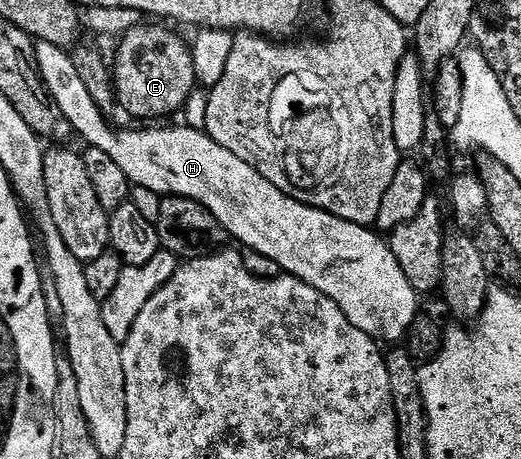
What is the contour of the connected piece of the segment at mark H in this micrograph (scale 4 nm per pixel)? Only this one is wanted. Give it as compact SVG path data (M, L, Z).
M51 43L34 44L35 49L35 63L39 66L39 75L43 78L43 85L47 88L47 93L51 97L52 103L59 108L59 111L69 121L72 132L76 136L80 135L84 139L84 144L87 147L96 147L102 152L107 153L109 157L117 163L118 168L125 173L125 177L131 185L137 187L144 187L152 190L153 193L159 196L180 195L183 198L191 198L195 202L199 202L212 216L220 223L224 232L228 236L231 235L239 243L244 243L242 246L249 251L256 251L261 253L261 257L269 257L269 261L273 261L279 267L280 272L291 275L295 279L305 281L305 285L313 285L313 289L317 289L325 297L329 297L341 309L341 313L345 313L345 317L349 317L349 321L353 325L357 325L357 329L361 329L361 333L365 333L369 338L378 341L380 344L395 345L395 343L404 338L409 329L409 325L413 325L415 316L420 314L421 307L419 307L420 296L413 289L413 285L409 285L409 279L405 277L405 273L401 273L401 265L397 265L397 257L393 257L388 240L382 234L376 233L370 226L362 227L353 221L345 221L341 217L333 217L333 213L322 211L316 207L305 205L301 201L297 201L293 197L289 197L285 193L281 193L281 189L274 187L269 180L261 173L257 173L257 169L251 164L241 161L241 157L237 157L237 153L229 153L229 149L225 149L221 145L217 145L217 141L213 141L207 136L206 130L198 131L186 125L178 125L179 127L159 127L163 125L151 125L148 131L114 131L112 124L104 118L100 109L93 103L89 92L85 89L84 82L80 80L80 75L74 68L74 61L72 56L68 54L62 47L55 47Z

